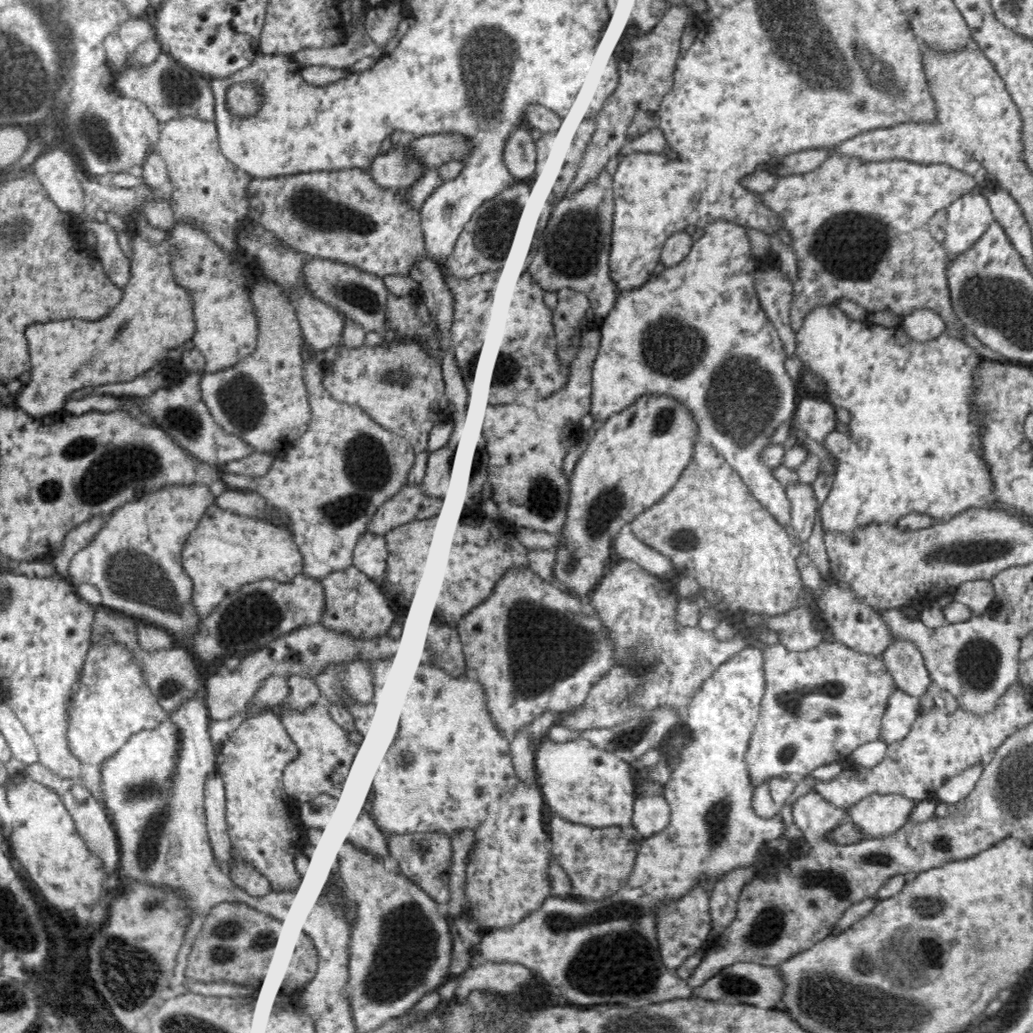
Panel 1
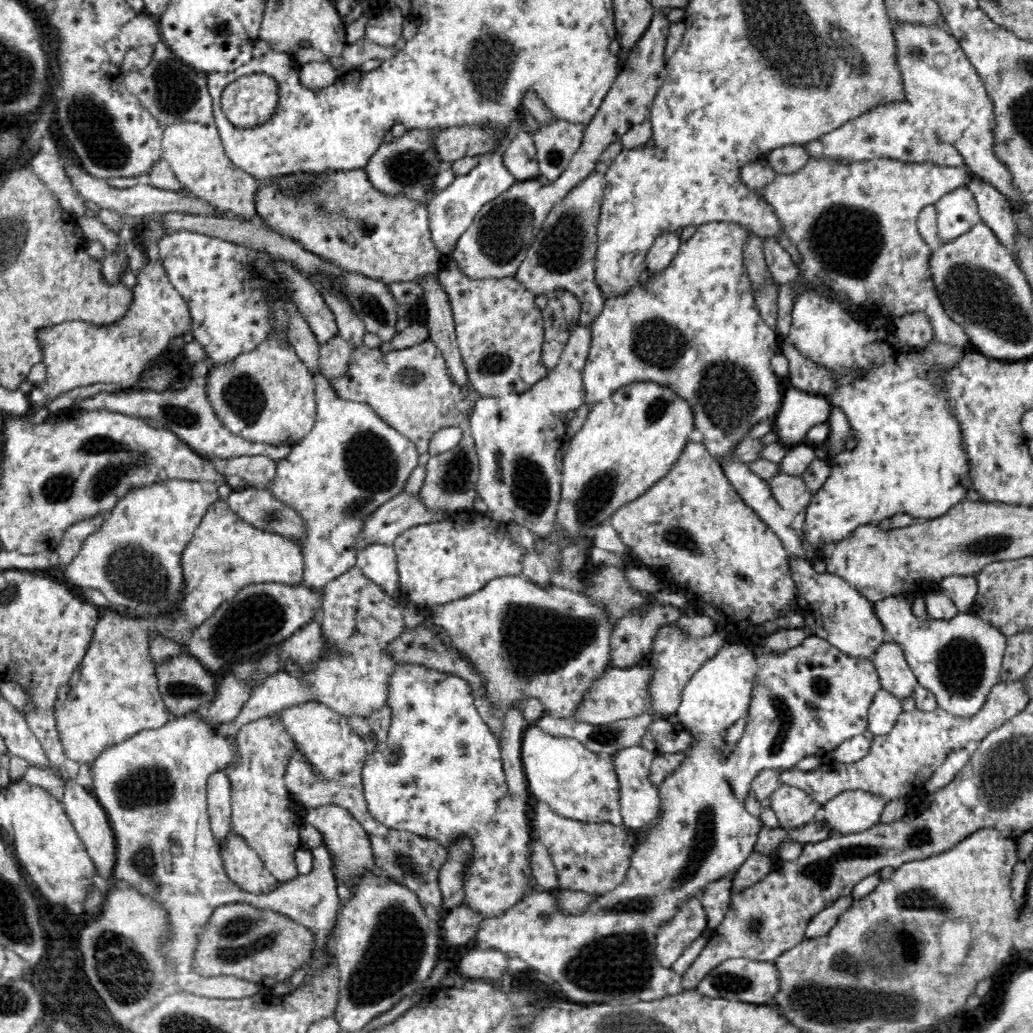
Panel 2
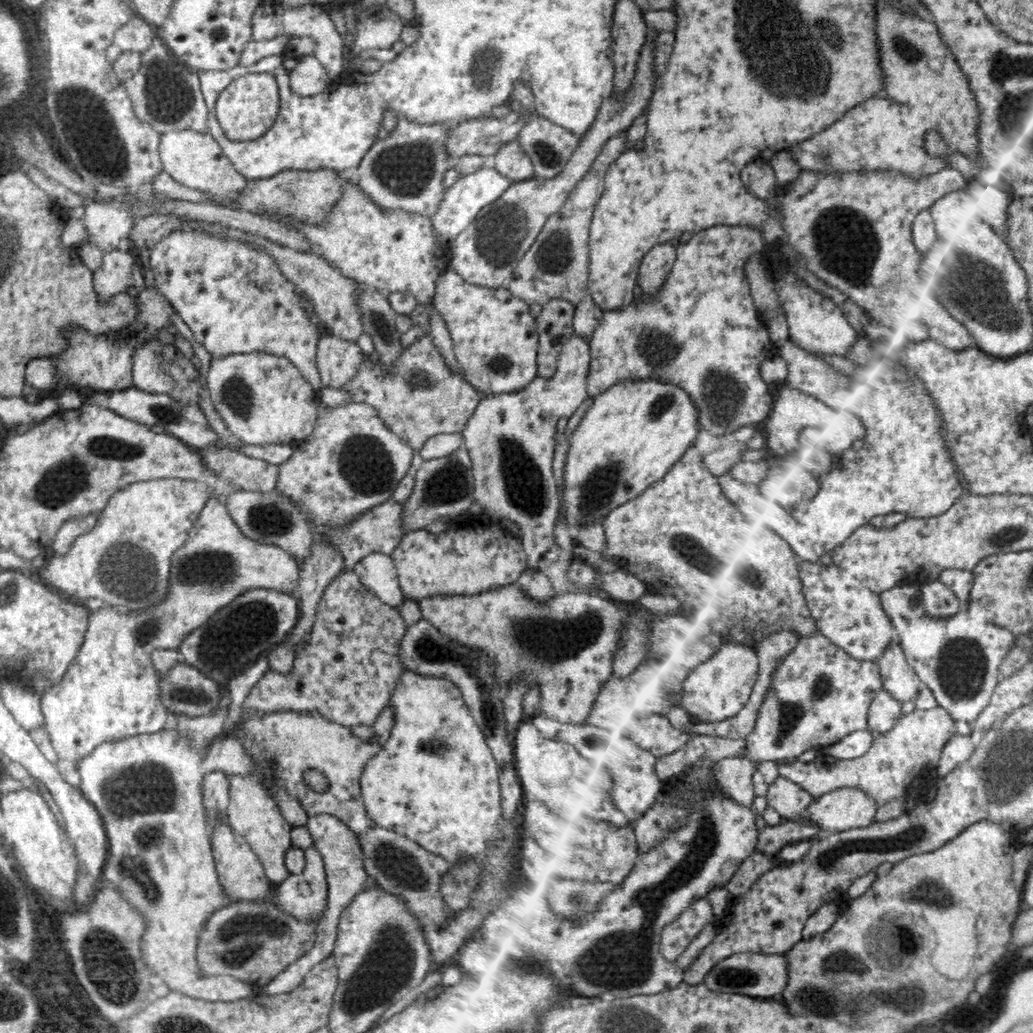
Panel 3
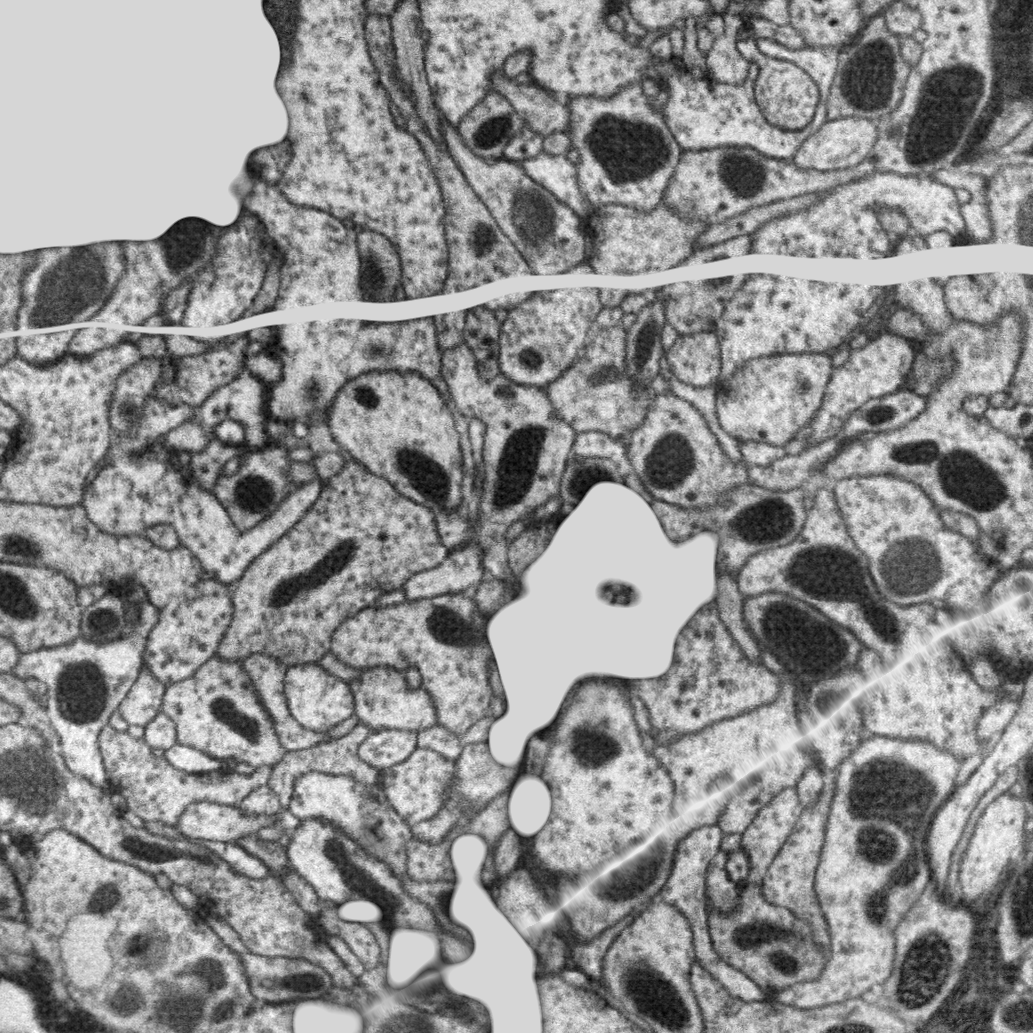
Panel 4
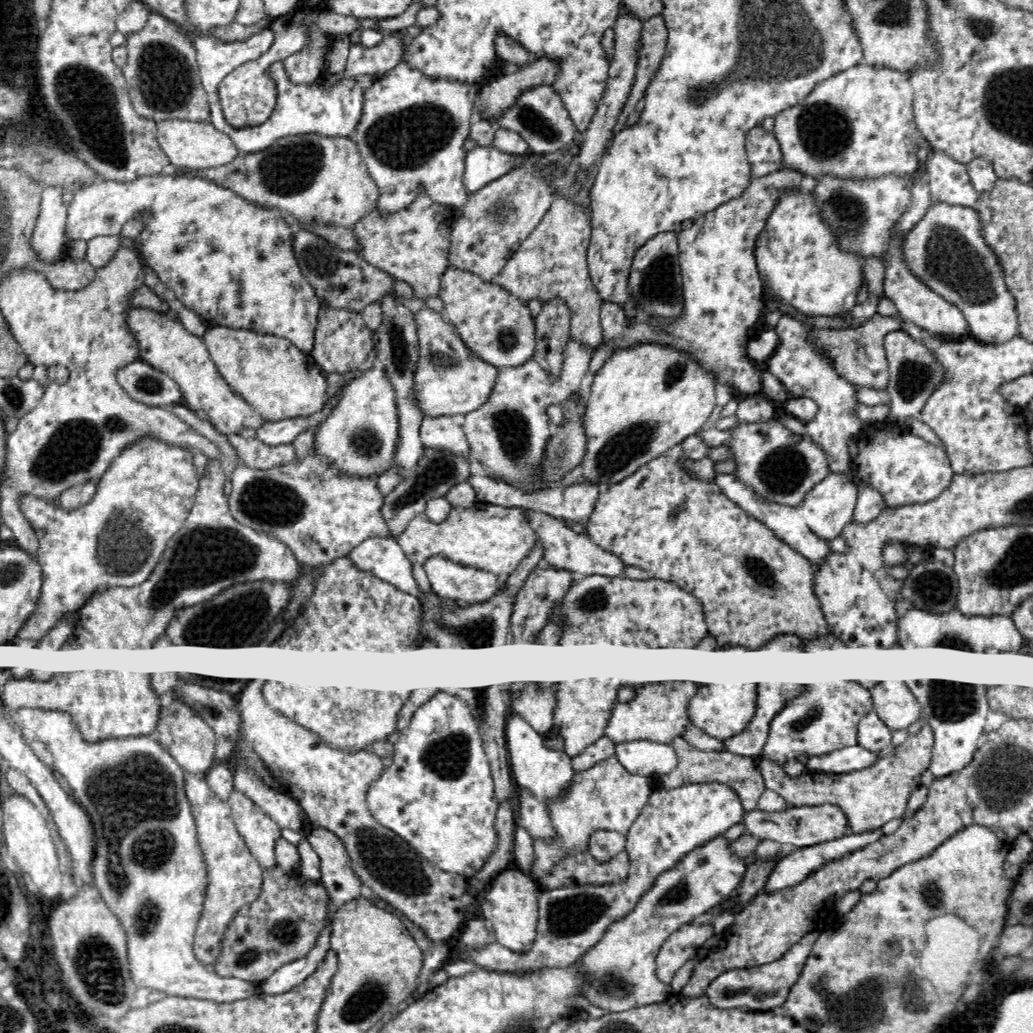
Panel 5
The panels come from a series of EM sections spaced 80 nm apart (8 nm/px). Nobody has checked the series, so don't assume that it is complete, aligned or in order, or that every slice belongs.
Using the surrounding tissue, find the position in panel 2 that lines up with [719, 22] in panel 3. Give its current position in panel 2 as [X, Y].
[722, 17]

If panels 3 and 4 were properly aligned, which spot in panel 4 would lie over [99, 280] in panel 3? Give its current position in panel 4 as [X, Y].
[935, 287]

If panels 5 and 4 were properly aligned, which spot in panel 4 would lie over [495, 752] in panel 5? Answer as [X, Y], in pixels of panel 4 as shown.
[542, 743]

